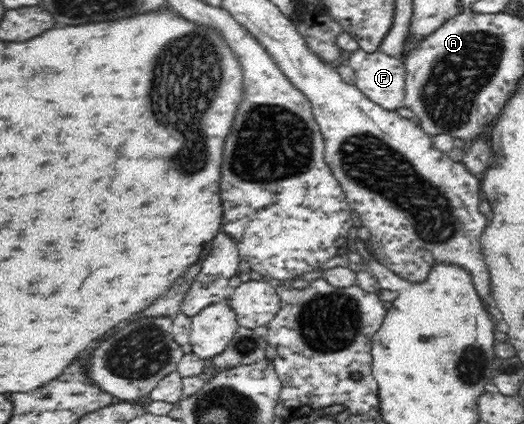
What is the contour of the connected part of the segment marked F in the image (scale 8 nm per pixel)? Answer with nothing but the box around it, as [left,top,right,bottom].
[345,49,407,111]

